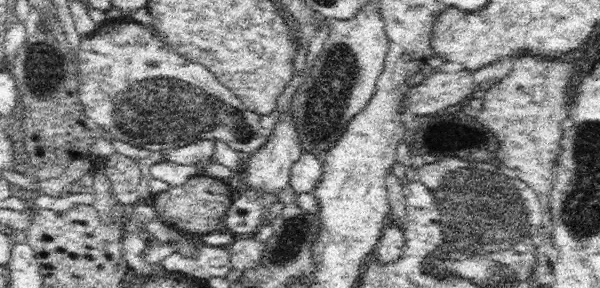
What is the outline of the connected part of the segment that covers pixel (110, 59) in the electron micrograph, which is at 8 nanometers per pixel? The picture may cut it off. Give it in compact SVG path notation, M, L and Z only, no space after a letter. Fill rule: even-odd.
M108 18L97 26L93 34L81 36L76 59L79 62L77 94L85 109L85 115L109 131L114 139L125 141L150 153L159 150L171 151L192 142L209 139L223 141L238 152L252 155L268 141L280 116L290 110L296 89L303 83L300 75L293 76L278 98L277 107L272 113L254 113L245 107L231 89L222 85L205 65L192 62L174 52L164 36L156 33L151 26L134 22L130 18Z

